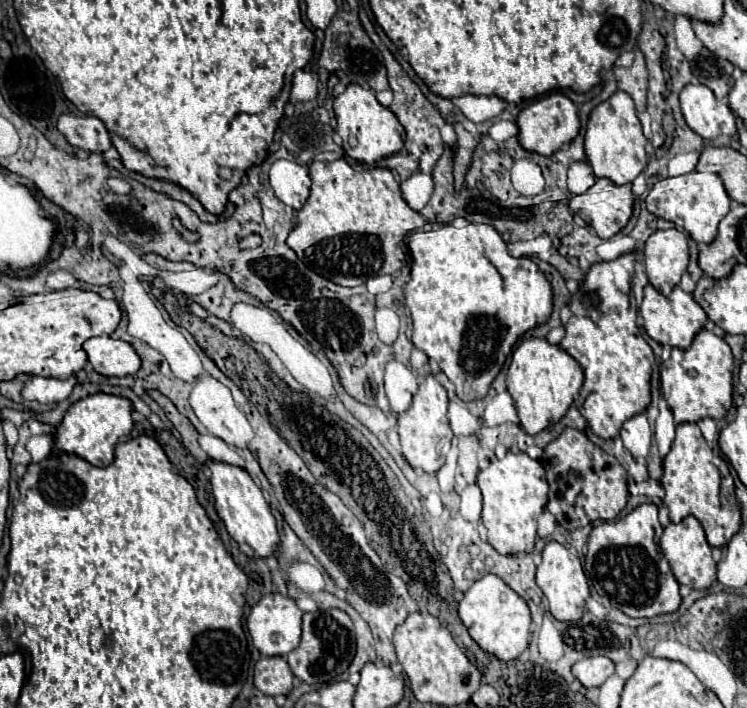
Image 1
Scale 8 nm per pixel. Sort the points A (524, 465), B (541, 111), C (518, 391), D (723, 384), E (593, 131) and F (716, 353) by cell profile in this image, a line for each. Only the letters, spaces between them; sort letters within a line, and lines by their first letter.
A
B
C
D F
E

